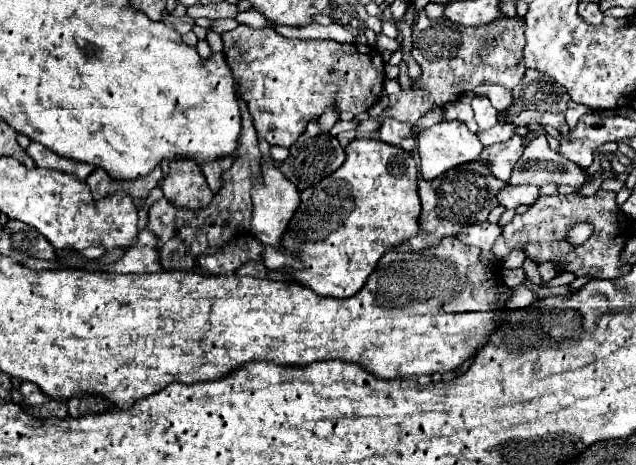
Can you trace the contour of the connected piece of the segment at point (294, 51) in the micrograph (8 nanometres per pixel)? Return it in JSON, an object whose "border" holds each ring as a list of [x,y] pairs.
{"border":[[[239,24],[235,30],[223,34],[223,54],[233,72],[235,82],[239,84],[241,98],[247,100],[249,112],[257,134],[269,144],[291,146],[307,128],[307,124],[319,118],[325,110],[335,108],[337,112],[355,112],[361,114],[369,110],[383,92],[383,58],[377,48],[369,44],[339,44],[333,40],[289,40],[279,36],[273,28],[253,30],[245,24]]]}

